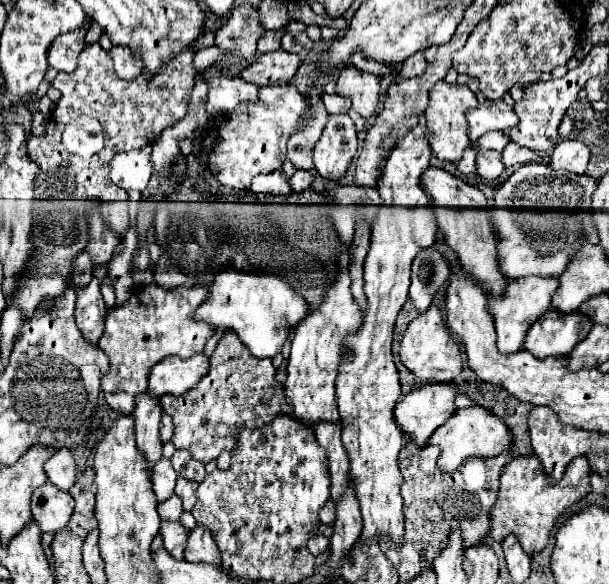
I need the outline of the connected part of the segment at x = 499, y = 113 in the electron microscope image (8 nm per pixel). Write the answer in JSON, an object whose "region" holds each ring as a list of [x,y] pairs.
{"region":[[[484,101],[476,109],[470,109],[466,113],[466,119],[470,123],[468,135],[472,139],[472,145],[476,145],[476,141],[484,133],[510,129],[518,121],[514,109],[508,107],[504,101],[494,101],[494,103],[492,101]]]}

